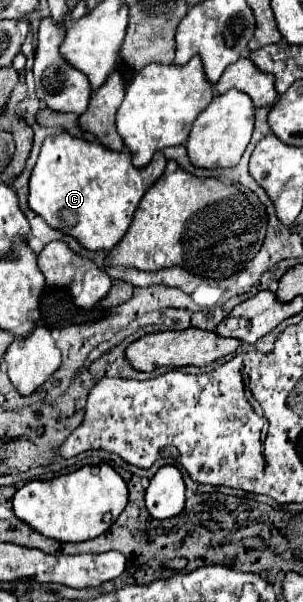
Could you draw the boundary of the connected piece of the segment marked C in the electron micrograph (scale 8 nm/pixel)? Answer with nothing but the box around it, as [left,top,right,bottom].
[28,132,166,252]

